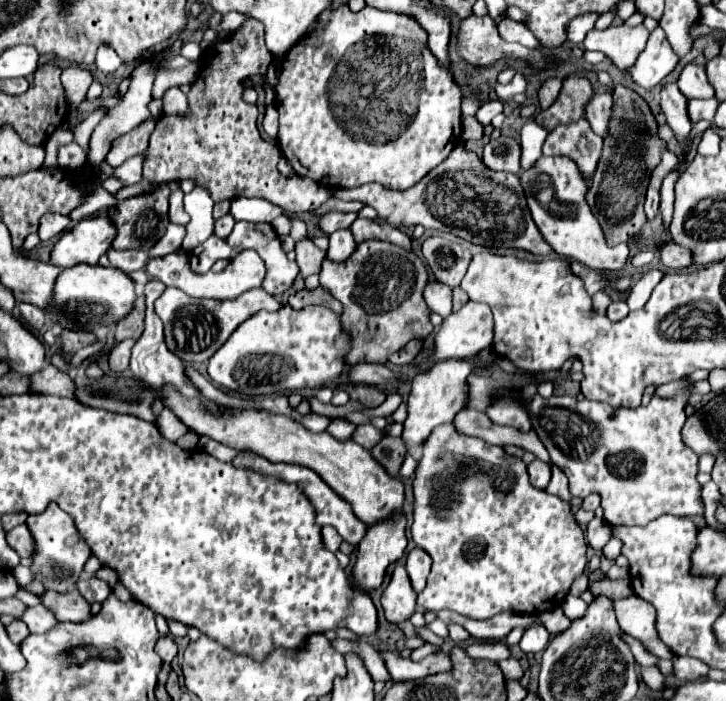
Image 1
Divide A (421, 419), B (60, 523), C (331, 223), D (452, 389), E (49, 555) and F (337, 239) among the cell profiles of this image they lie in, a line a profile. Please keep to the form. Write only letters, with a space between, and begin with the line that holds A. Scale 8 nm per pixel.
A D
B E
C
F

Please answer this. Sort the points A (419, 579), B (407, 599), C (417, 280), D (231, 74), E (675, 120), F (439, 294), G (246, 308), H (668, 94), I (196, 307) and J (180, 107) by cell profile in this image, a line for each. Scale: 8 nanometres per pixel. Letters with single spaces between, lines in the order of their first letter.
A
B
C
D
E H
F
G I
J

